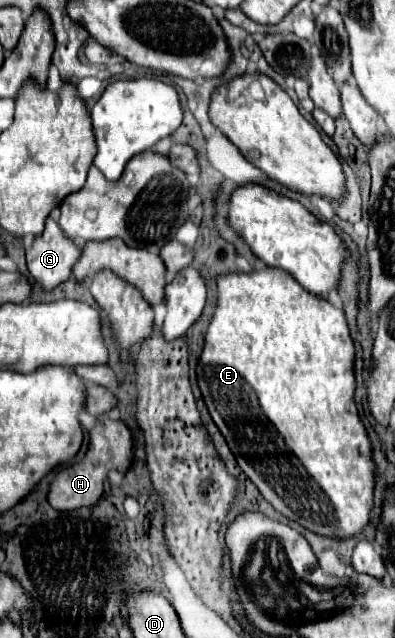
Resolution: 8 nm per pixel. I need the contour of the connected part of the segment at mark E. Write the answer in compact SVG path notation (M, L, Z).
M263 268L217 276L217 304L195 368L207 410L263 498L303 528L331 538L361 532L373 506L371 442L353 402L353 356L343 310L301 288L285 270Z

